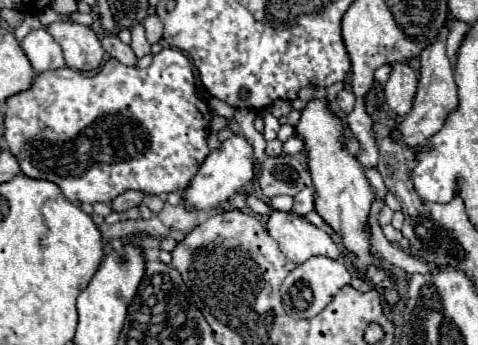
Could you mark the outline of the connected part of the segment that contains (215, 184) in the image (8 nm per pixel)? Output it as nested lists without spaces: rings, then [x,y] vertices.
[[[234,135],[222,143],[220,149],[212,151],[198,173],[194,175],[194,181],[184,189],[182,193],[182,205],[186,209],[214,209],[220,203],[228,201],[238,189],[242,189],[250,179],[254,177],[254,151],[252,145],[244,139],[244,135]]]

